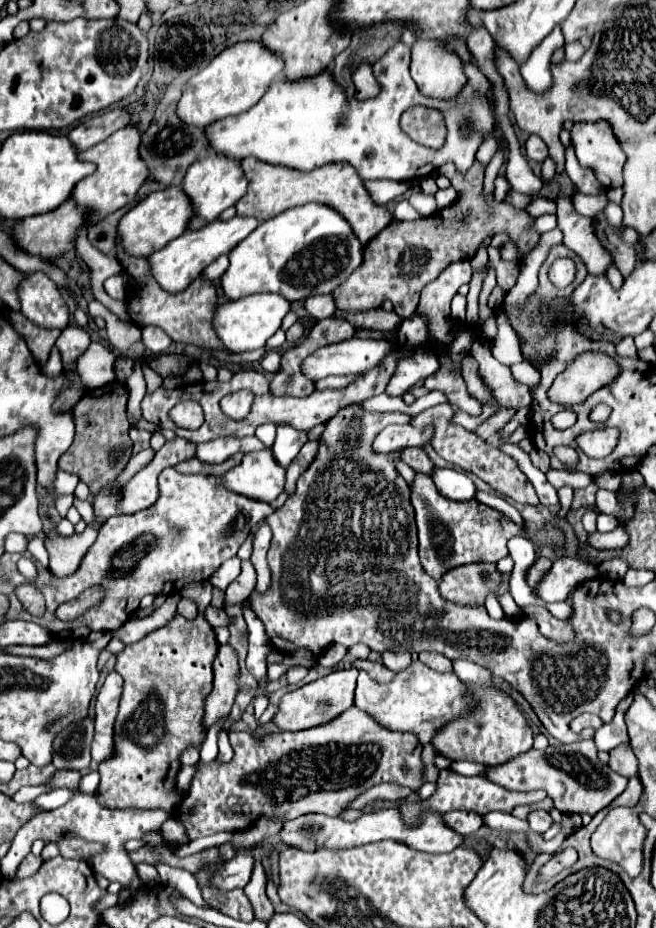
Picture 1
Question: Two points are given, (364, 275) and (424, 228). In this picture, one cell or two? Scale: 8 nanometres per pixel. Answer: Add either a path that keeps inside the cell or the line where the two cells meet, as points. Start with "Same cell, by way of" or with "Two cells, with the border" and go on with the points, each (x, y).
Same cell, by way of (381, 242)

